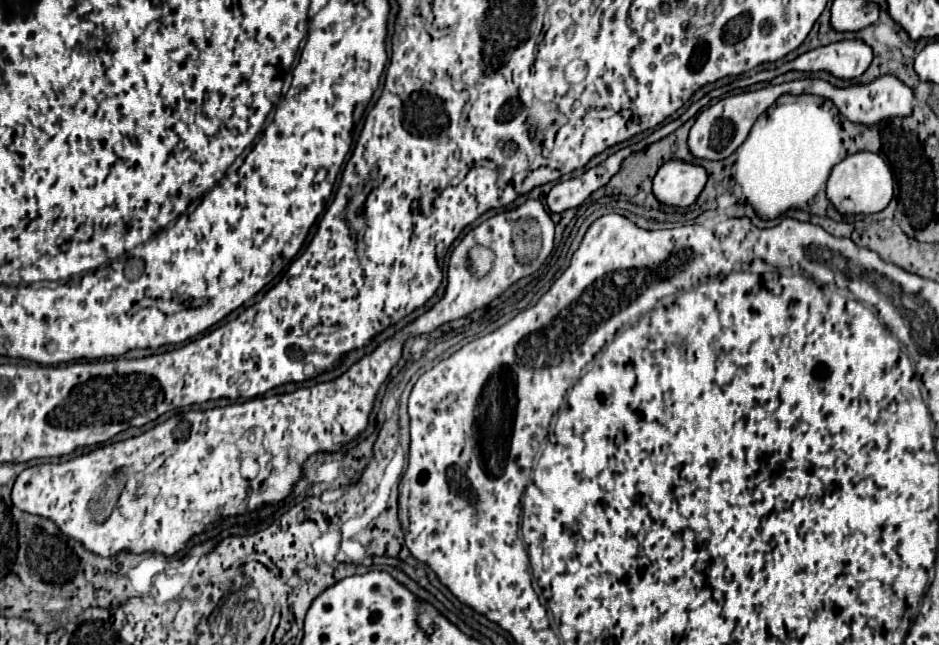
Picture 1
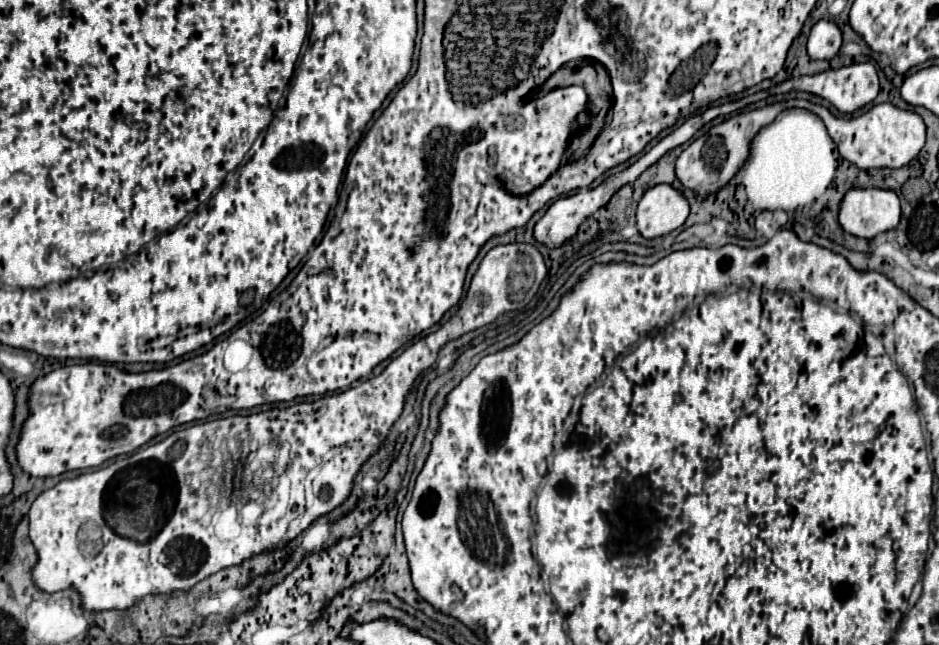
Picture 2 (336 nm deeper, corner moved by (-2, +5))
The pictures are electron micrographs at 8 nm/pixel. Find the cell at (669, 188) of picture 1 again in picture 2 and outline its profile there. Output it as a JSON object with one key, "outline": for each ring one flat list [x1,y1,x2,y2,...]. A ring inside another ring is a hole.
{"outline":[[670,184,648,188,638,204,636,226,642,236,656,238,680,228,690,214,686,196]]}

